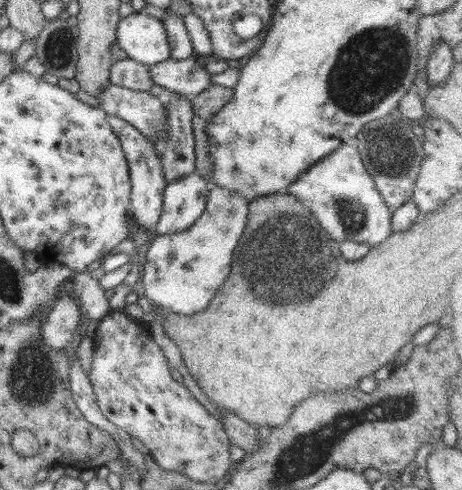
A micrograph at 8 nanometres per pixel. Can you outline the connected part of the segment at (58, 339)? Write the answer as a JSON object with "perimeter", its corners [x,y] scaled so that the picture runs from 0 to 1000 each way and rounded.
{"perimeter":[[[139,604],[119,614],[117,624],[89,657],[89,684],[106,712],[132,718],[149,700],[167,694],[165,671],[175,651],[175,635],[165,610]]]}

